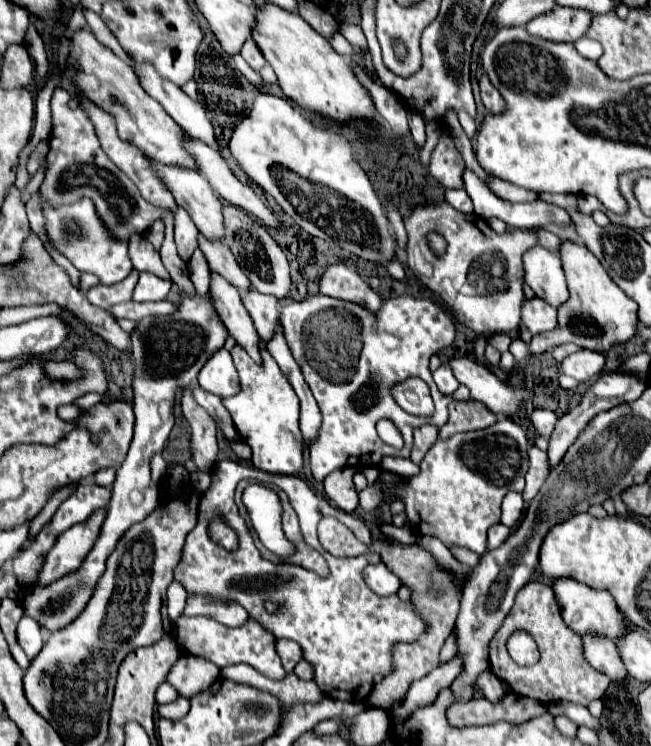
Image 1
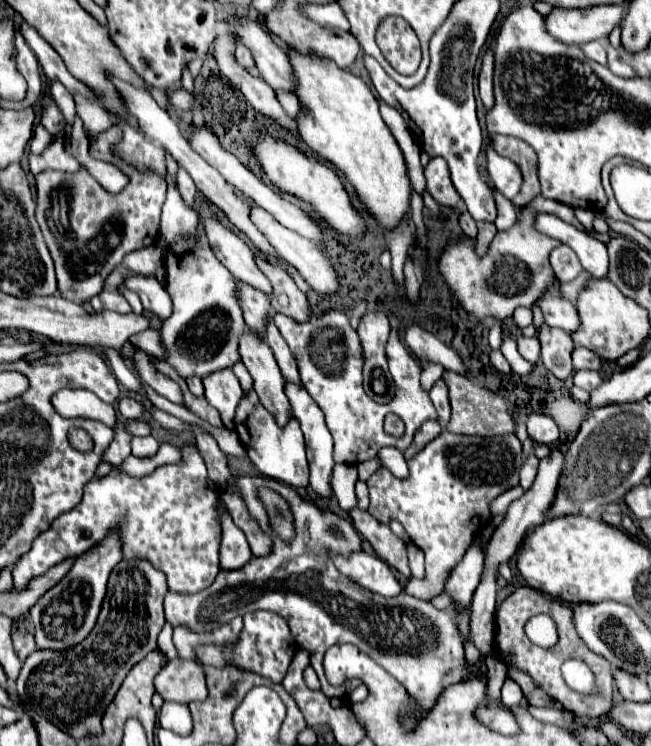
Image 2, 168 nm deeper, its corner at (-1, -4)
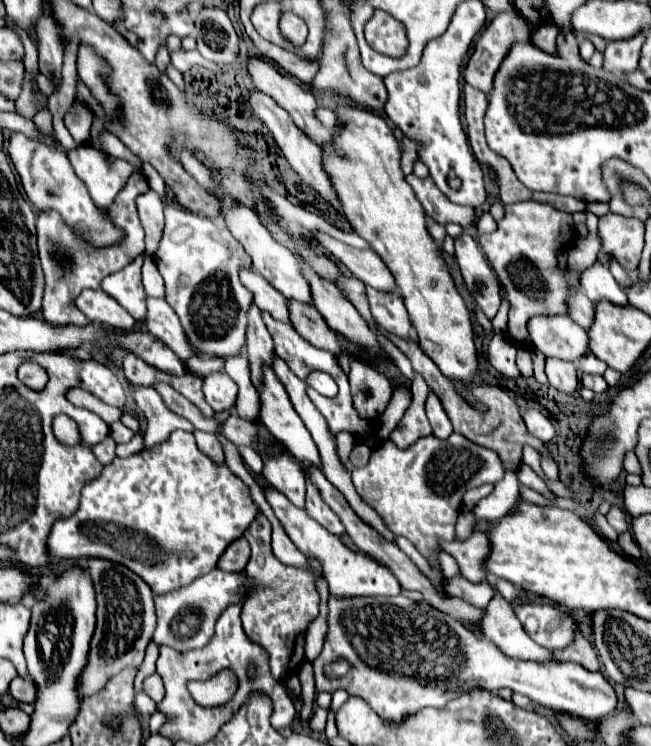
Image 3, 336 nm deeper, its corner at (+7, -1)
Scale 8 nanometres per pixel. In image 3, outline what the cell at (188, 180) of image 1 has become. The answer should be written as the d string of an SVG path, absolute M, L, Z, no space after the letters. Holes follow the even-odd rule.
M242 267L240 269L240 281L254 295L254 303L262 311L268 311L270 315L274 315L274 319L290 321L284 295L274 291L274 287L266 279L262 279L262 275L258 275L252 267Z

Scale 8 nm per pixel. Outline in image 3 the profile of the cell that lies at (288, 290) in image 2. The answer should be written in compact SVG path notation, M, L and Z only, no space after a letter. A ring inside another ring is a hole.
M290 299L286 305L288 305L292 327L306 341L310 341L314 347L334 351L336 355L340 353L340 343L338 343L336 333L326 325L326 321L322 319L322 315L318 315L318 311L312 305L298 303L294 299Z

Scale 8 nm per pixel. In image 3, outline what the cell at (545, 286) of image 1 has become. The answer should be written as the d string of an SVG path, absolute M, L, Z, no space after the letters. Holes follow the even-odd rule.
M536 315L526 325L532 343L548 357L558 357L566 361L578 361L580 355L586 355L586 331L574 323L568 315Z

